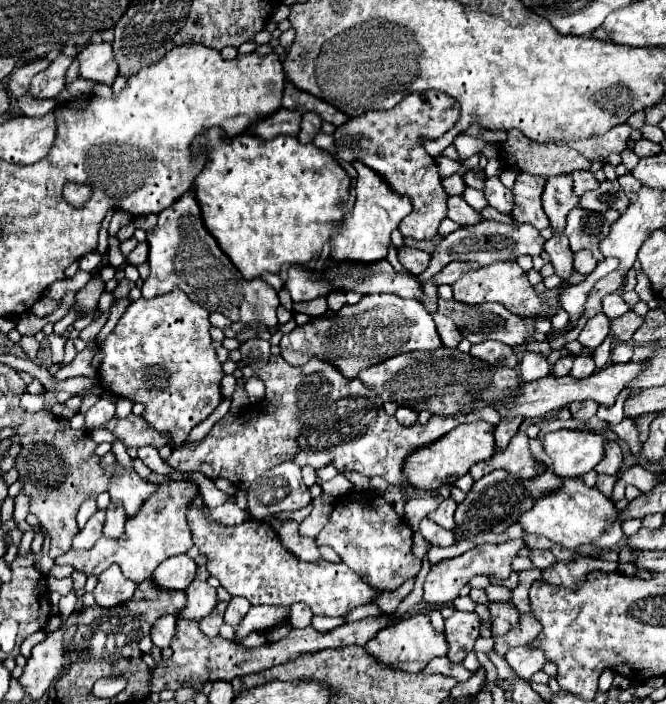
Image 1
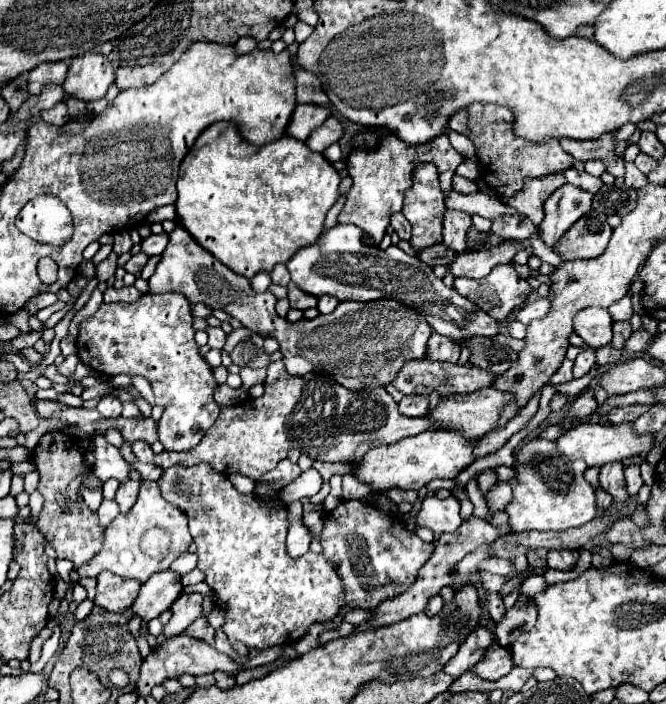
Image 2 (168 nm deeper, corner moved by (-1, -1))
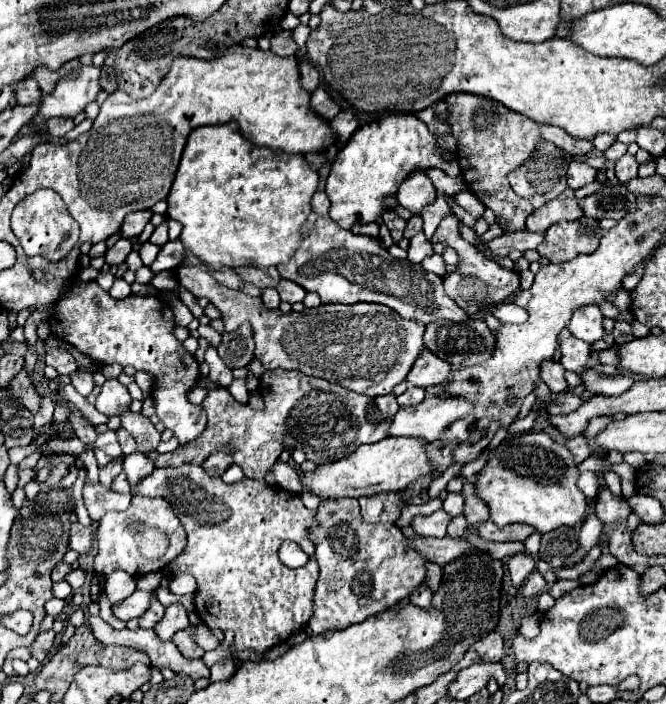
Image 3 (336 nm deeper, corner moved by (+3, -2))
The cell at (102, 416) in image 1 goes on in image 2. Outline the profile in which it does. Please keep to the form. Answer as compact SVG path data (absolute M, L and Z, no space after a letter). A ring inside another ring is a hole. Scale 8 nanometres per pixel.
M103 397L97 405L97 411L103 415L103 417L119 417L121 415L121 401L117 397Z

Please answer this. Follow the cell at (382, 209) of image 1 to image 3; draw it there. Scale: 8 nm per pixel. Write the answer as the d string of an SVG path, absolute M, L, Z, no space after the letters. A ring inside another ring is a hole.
M393 114L359 128L349 138L349 142L339 150L337 160L331 166L331 174L327 178L327 188L325 188L331 200L329 216L335 218L335 222L347 230L351 230L357 224L377 222L387 210L393 210L397 216L409 216L409 212L399 204L387 206L387 198L393 198L399 184L419 166L423 170L429 168L427 174L433 186L437 190L443 190L447 196L455 196L467 190L463 178L457 176L461 174L459 162L455 158L447 160L441 154L435 136L415 114Z

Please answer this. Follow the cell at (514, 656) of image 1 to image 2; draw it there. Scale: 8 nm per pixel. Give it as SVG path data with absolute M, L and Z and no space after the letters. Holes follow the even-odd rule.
M493 643L485 655L483 661L479 661L473 667L473 673L485 681L497 681L501 677L505 677L509 671L513 669L513 661L511 661L511 653L509 649L501 647L499 643Z

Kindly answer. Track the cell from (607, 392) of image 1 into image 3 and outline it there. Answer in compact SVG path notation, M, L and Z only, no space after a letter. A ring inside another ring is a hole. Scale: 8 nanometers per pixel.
M425 396L425 400L417 406L399 408L395 414L389 436L417 436L425 438L427 442L439 440L447 426L451 426L455 420L471 414L473 406L467 402L467 398L459 396Z

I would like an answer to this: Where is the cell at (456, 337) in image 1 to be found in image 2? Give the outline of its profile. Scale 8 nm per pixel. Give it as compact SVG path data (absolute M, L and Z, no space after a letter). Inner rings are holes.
M433 333L427 341L427 359L431 361L449 361L449 363L457 363L459 359L459 345L455 341L451 341L449 337L439 337L437 333Z

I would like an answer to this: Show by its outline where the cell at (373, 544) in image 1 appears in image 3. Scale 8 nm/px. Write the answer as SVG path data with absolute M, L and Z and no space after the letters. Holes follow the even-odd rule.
M355 498L323 500L309 538L315 544L315 560L321 568L315 608L309 620L309 636L319 636L327 630L343 630L385 612L425 580L427 558L409 546L409 538L405 538L395 524L365 522Z

